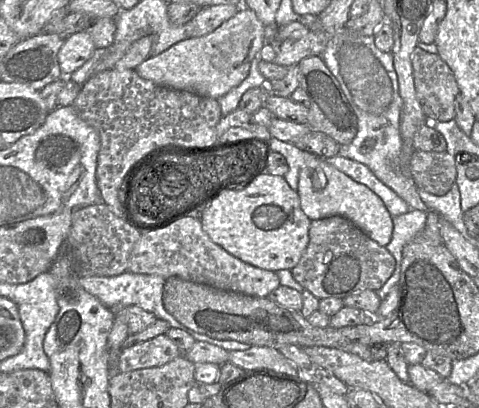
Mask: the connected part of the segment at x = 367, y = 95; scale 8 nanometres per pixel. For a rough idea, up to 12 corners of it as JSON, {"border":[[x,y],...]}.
{"border":[[343,26],[321,58],[358,121],[339,155],[366,165],[411,208],[392,218],[404,247],[430,211],[400,164],[403,103],[393,54]]}

